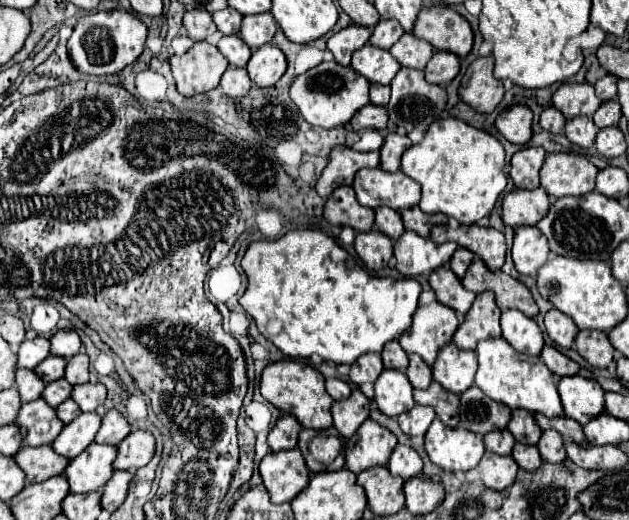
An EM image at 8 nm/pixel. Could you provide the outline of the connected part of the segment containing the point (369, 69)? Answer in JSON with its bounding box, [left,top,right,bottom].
[352,44,400,84]

